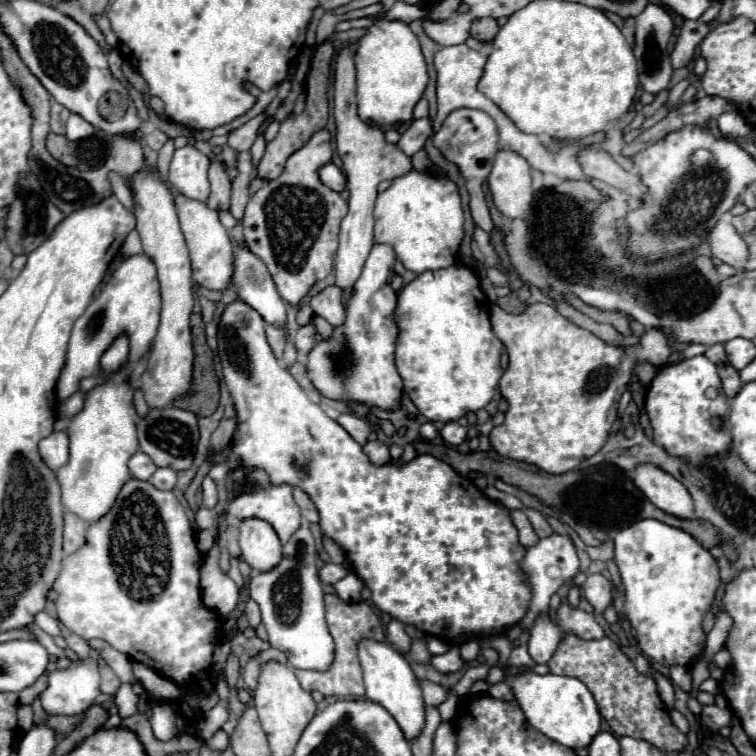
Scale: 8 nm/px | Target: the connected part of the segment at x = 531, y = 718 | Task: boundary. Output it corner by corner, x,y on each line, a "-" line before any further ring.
506,671
506,681
510,683
514,699
526,715
528,723
548,739
558,741
564,747
578,749
588,747
594,735
600,731
598,705
582,681
574,677
558,677
552,673
536,675
534,671
522,671
516,675

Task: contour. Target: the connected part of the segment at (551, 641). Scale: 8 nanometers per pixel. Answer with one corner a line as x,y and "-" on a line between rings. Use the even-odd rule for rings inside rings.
550,613
538,615
538,619
534,621
534,627
530,627
530,641
528,641
530,657
536,663
548,663
550,657
554,655
560,639
562,639
562,633
556,627
556,623
552,621

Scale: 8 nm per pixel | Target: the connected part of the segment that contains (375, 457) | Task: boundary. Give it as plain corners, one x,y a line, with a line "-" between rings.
368,441
364,445
364,453
370,457
370,461
374,465
384,465
390,463
390,453
388,453
388,445
384,445
382,441

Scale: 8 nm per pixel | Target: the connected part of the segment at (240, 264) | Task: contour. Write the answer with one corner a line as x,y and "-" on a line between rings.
246,247
236,249
234,291
244,303
256,309
264,317
264,321
284,327
286,305
278,295
266,265

